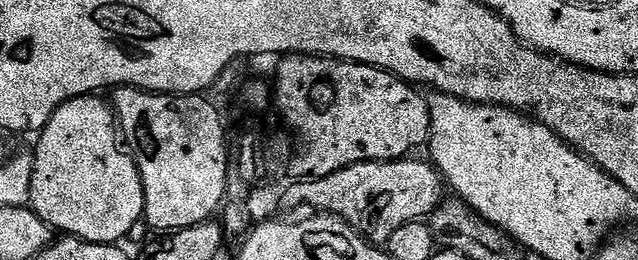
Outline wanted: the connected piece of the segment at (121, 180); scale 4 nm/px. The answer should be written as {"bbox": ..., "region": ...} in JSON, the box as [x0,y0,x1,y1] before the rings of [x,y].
{"bbox":[30,94,144,244],"region":[[[96,94],[79,96],[60,104],[58,110],[54,110],[50,122],[46,122],[46,126],[40,129],[40,141],[34,147],[32,157],[30,207],[38,214],[38,218],[42,218],[42,222],[65,237],[95,244],[116,244],[136,223],[141,223],[144,191],[135,159],[125,151],[118,139],[116,113],[107,99],[99,100],[100,98]]]}

